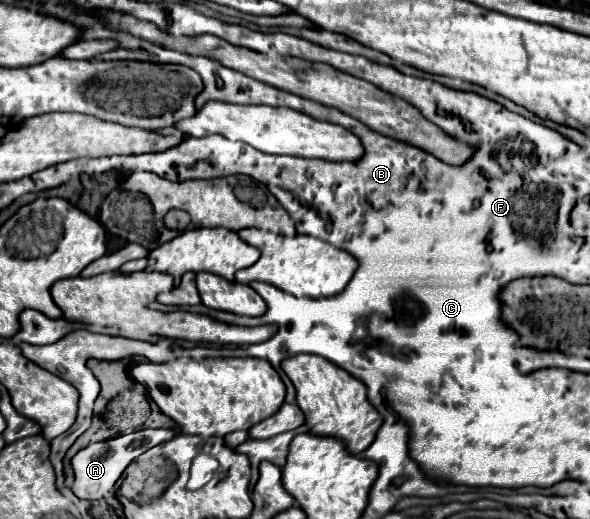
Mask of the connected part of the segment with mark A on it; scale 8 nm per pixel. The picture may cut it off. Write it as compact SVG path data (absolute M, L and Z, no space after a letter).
M159 428L159 430L137 430L137 432L131 432L131 434L123 434L123 436L117 436L117 438L111 438L111 440L93 442L93 444L85 446L71 460L73 470L75 470L75 484L71 486L71 490L75 492L75 496L85 498L85 500L101 500L107 492L115 490L117 480L123 476L127 466L137 456L141 456L143 452L147 452L149 448L153 448L153 446L157 446L161 442L171 440L173 436L175 436L173 430L165 430L165 428Z

